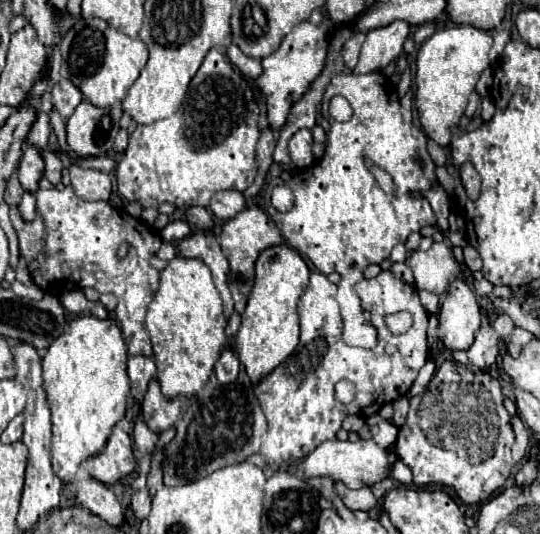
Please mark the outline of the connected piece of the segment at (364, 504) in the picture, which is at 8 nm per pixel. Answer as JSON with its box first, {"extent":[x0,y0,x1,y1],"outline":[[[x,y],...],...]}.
{"extent":[337,484,375,510],"outline":[[[337,484],[337,490],[339,490],[343,504],[351,510],[371,510],[375,506],[375,496],[367,486],[359,490],[351,490],[351,488],[341,488]]]}

